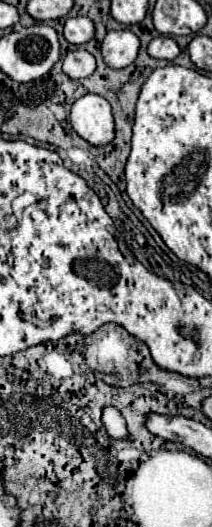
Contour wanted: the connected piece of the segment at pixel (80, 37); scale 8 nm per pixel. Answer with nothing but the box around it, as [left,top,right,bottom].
[63,16,95,46]

